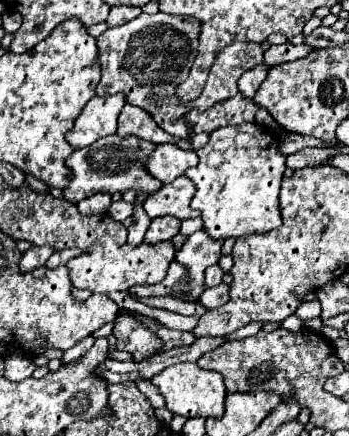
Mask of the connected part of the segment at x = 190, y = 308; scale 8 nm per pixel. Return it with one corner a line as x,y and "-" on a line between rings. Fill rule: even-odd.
171,296
141,297
136,299
151,307
167,309
171,312
185,316
201,317
207,311
207,309
199,303
183,302

